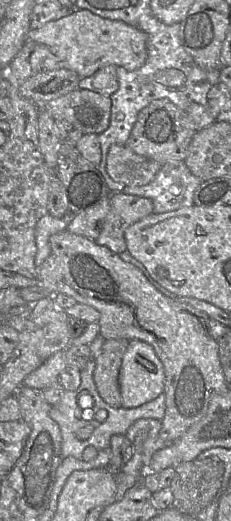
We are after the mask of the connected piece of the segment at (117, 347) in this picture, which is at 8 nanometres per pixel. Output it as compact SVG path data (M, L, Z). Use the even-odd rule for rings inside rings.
M127 339L106 340L95 357L94 381L100 396L112 408L123 407L119 374L128 344Z

